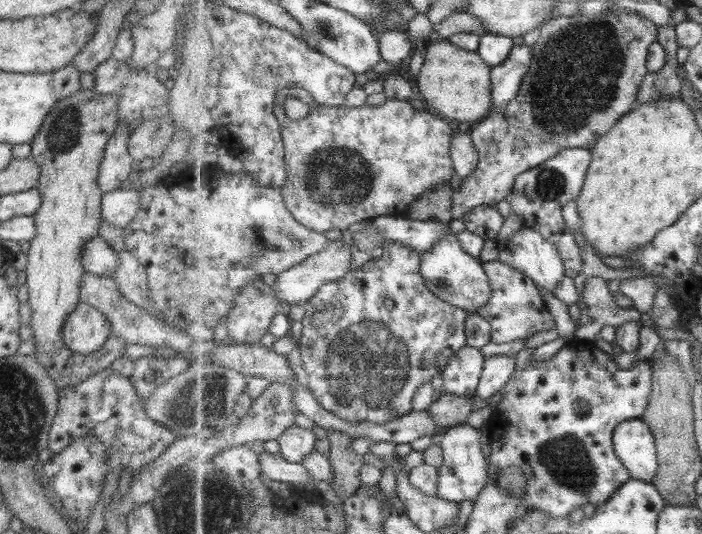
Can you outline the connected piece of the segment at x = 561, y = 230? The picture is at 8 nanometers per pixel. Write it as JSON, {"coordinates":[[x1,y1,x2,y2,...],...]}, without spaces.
{"coordinates":[[566,148,551,159,519,175,509,197,511,211,522,218,523,226,542,233,559,249,564,260,566,276,575,278,583,270,581,250,563,216,564,206,576,200,586,184,592,154,586,148]]}

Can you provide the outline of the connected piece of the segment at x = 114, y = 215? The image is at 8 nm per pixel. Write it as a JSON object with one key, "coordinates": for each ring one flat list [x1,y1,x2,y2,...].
{"coordinates":[[113,189,104,192,100,198,101,221,115,225,122,230,135,216,140,205,140,191]]}

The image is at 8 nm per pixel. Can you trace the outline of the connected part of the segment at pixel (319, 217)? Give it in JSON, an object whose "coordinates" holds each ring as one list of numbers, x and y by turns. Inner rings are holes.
{"coordinates":[[296,87,282,88,277,96,274,104,274,111,278,117,278,121,282,125,282,137,285,140,285,157,287,163,287,180,283,184,282,195,286,201,287,208,294,214,294,217,304,224,308,229,314,229,315,232,329,232,336,228,343,230,355,222,363,222,368,219,374,219,378,216,405,216,411,206,421,194,427,191,433,191,439,184,447,184,453,180,456,170,454,168,454,160,451,158,451,143,454,138,451,126,441,120,441,116,432,110,419,111,413,108,407,100,389,99,382,105,363,105,362,107,331,107,322,106,316,102,307,89]]}

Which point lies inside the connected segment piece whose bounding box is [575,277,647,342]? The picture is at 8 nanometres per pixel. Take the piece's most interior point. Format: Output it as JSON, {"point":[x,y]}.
{"point":[599,308]}

